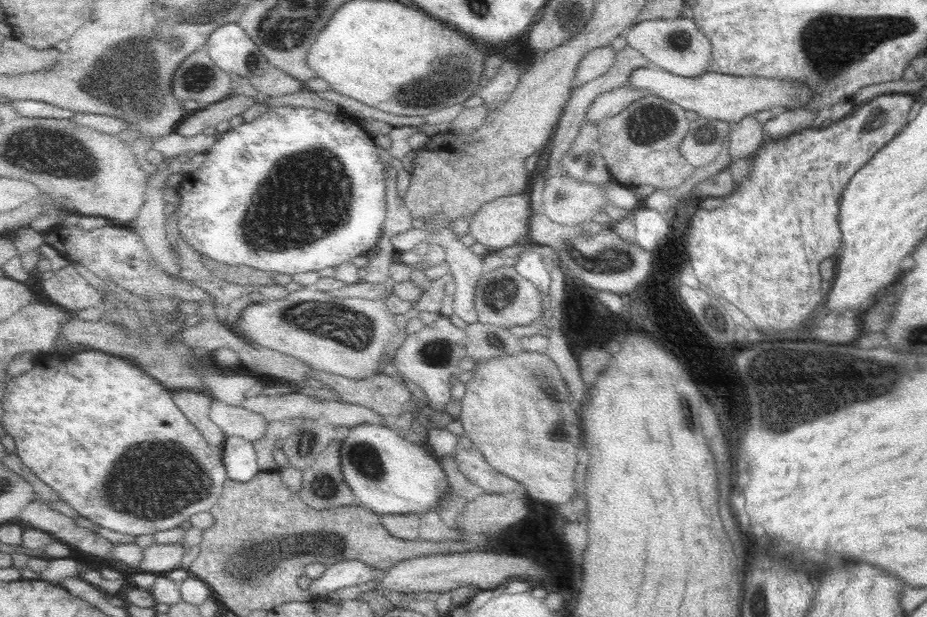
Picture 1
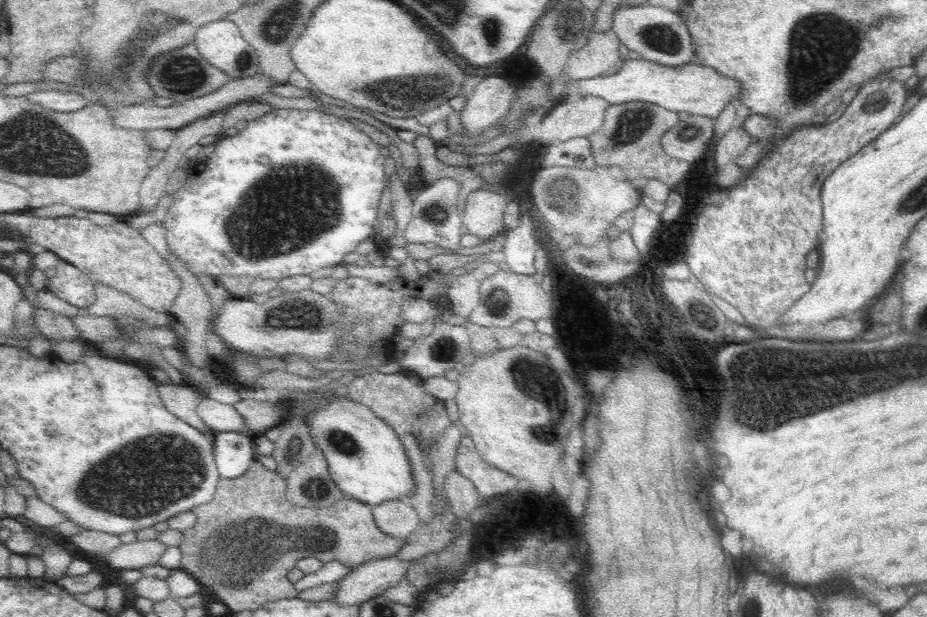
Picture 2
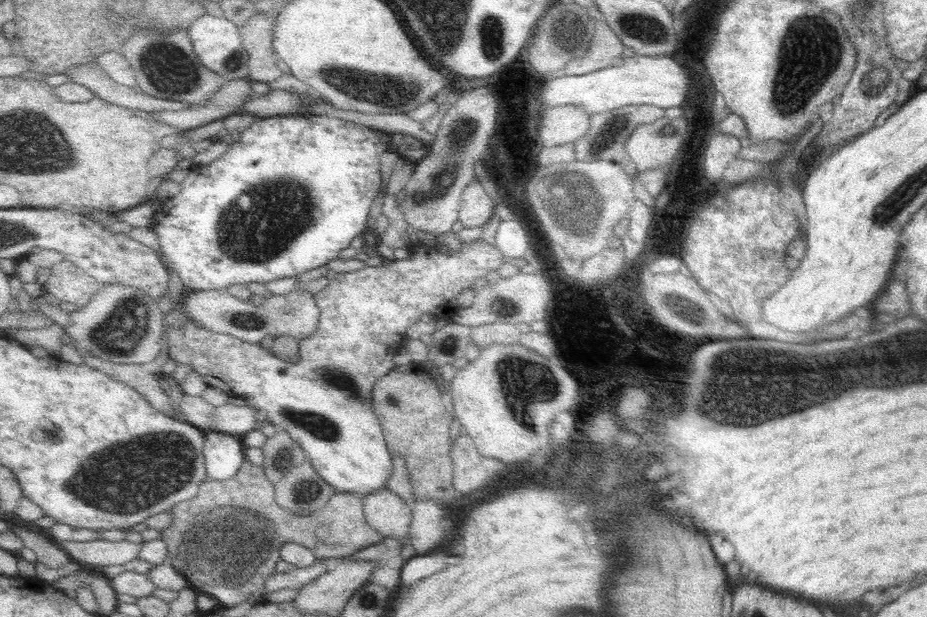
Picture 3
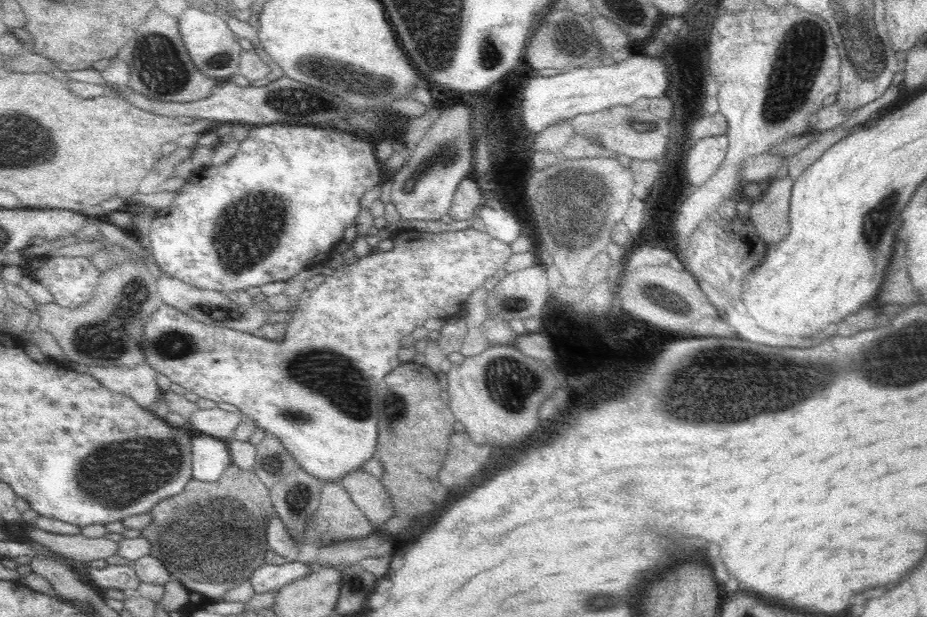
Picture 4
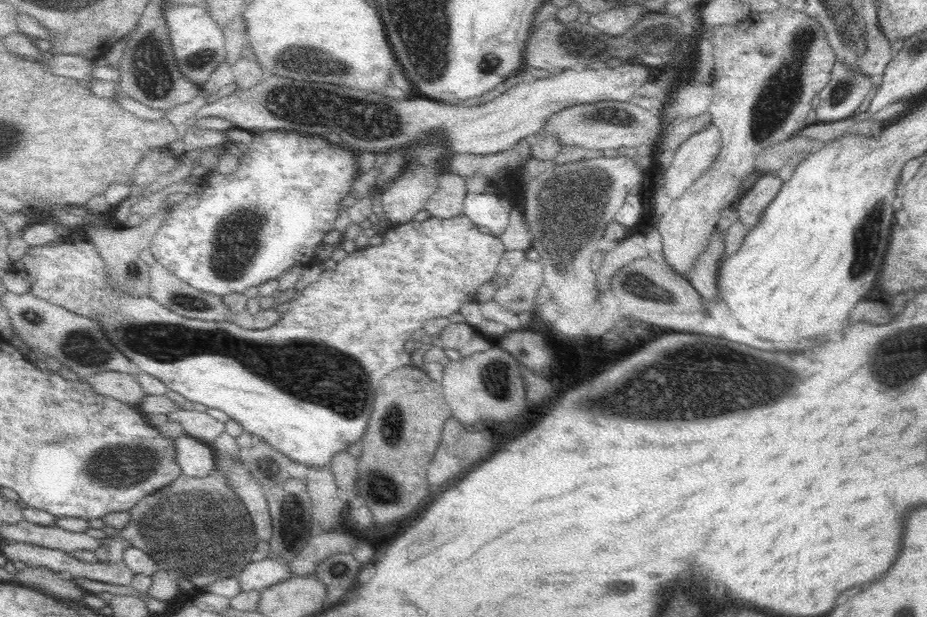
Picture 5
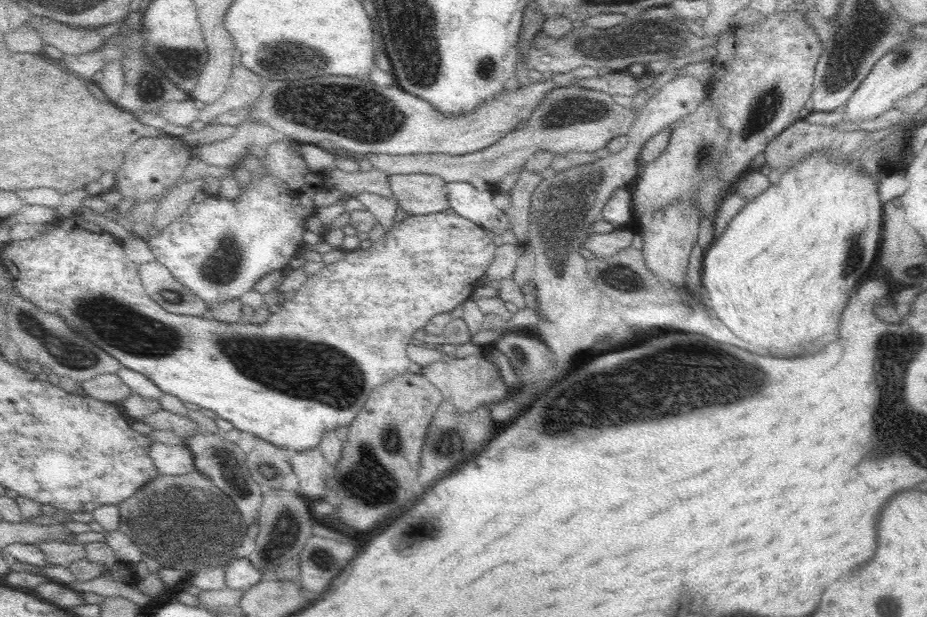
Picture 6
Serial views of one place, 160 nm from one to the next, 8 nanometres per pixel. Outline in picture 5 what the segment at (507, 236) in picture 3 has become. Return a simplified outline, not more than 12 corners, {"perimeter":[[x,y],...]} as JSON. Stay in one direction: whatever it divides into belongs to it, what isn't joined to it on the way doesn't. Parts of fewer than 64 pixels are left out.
{"perimeter":[[466,192],[462,214],[497,237],[508,210],[496,194]]}

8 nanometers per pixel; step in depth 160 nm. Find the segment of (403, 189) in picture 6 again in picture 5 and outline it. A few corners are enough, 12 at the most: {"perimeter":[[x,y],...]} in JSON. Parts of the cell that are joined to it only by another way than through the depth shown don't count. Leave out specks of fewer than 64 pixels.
{"perimeter":[[436,176],[436,190],[422,210],[432,217],[462,214],[466,180]]}

